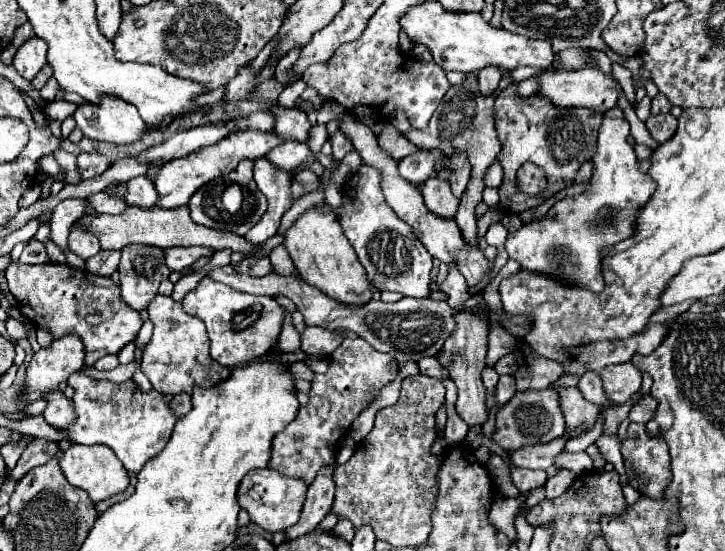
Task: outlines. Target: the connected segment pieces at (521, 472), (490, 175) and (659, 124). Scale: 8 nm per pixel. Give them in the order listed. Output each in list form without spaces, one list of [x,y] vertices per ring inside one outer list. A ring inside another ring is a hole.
[[[512,468],[510,470],[510,478],[514,482],[514,486],[526,494],[538,486],[544,486],[548,480],[546,470],[528,470],[528,468]]]
[[[494,160],[494,162],[488,166],[486,174],[484,174],[484,184],[490,186],[490,188],[498,188],[498,186],[502,184],[502,176],[504,176],[502,166],[500,166],[498,160]]]
[[[664,114],[664,116],[650,116],[648,122],[646,122],[652,138],[658,142],[658,144],[664,144],[668,142],[674,132],[676,132],[676,126],[678,126],[678,120],[672,116],[672,114]]]

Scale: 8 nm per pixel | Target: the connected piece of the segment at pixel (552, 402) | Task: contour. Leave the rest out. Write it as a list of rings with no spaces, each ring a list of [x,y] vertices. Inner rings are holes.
[[[554,388],[524,390],[524,392],[518,392],[508,404],[500,406],[500,410],[496,412],[496,432],[492,440],[502,450],[512,452],[528,444],[550,442],[554,438],[560,438],[564,432],[566,432],[566,426],[564,426],[564,416],[558,404],[558,392]]]

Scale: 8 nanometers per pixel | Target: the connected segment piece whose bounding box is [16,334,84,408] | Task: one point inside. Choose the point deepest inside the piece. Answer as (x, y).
(52, 365)

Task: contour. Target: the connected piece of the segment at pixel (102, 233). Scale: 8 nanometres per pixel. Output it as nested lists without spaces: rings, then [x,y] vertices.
[[[128,206],[124,214],[110,216],[110,214],[94,214],[94,216],[84,216],[76,222],[80,228],[88,230],[100,240],[100,246],[104,250],[122,250],[126,244],[148,244],[148,246],[158,246],[158,248],[172,248],[172,246],[208,246],[214,250],[224,250],[232,248],[234,252],[242,254],[252,254],[256,250],[254,244],[248,244],[246,238],[236,236],[232,232],[218,232],[218,230],[208,230],[204,226],[196,226],[190,218],[188,206],[164,210],[164,208],[140,208],[140,206]]]

